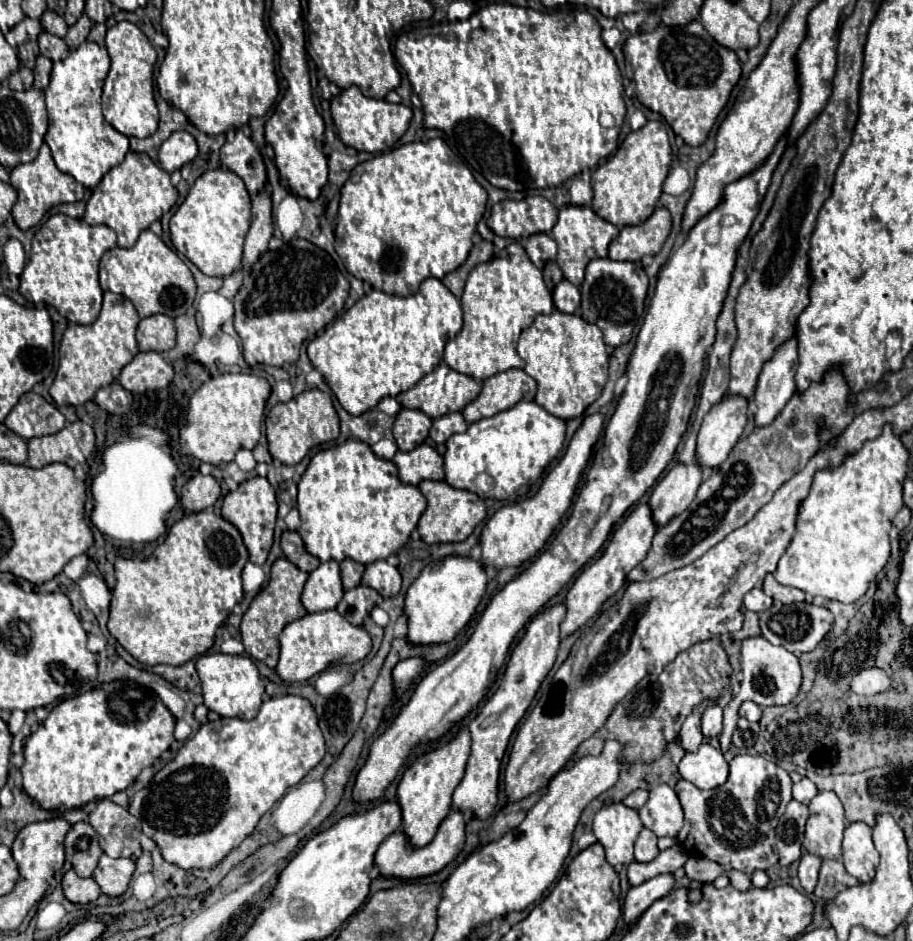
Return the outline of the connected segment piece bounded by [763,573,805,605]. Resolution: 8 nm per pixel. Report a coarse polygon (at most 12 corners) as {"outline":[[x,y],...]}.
{"outline":[[765,577],[765,595],[789,605],[805,601],[801,589],[785,587]]}

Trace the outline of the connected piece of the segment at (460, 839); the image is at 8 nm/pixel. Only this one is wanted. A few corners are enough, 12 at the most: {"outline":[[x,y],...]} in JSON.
{"outline":[[461,811],[415,849],[401,831],[375,853],[381,877],[429,877],[465,845]]}

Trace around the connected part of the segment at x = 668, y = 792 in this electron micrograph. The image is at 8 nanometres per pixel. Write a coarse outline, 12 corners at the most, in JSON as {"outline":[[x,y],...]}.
{"outline":[[669,785],[649,791],[639,817],[657,837],[675,839],[683,809]]}

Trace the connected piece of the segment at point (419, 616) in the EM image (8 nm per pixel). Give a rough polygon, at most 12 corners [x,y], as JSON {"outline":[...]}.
{"outline":[[469,557],[427,565],[405,595],[411,645],[449,643],[487,573]]}

